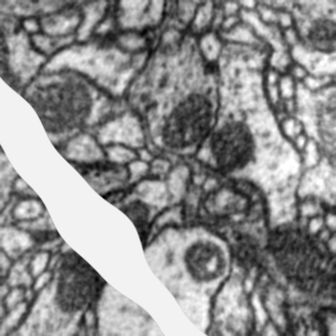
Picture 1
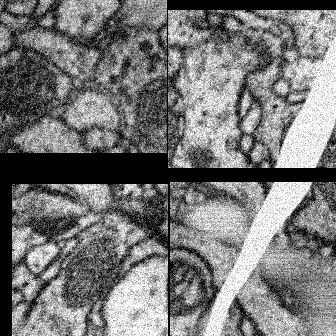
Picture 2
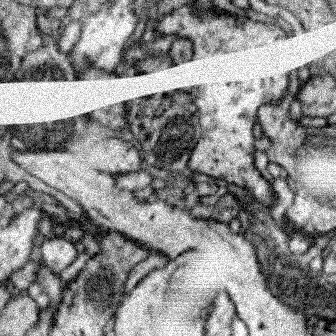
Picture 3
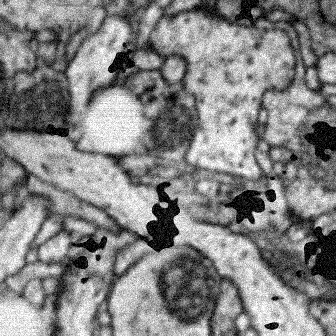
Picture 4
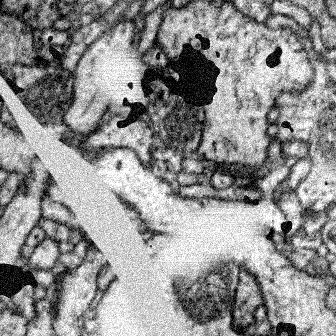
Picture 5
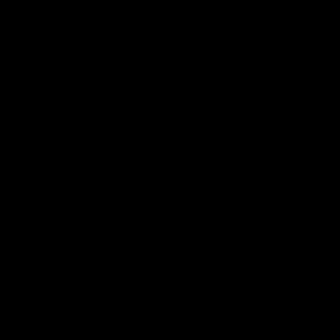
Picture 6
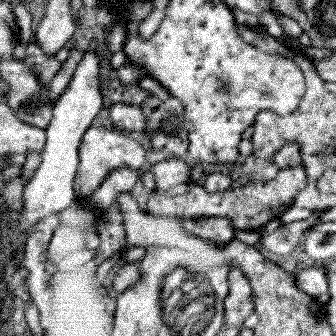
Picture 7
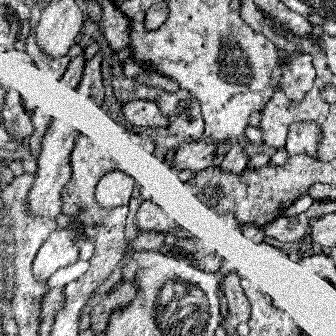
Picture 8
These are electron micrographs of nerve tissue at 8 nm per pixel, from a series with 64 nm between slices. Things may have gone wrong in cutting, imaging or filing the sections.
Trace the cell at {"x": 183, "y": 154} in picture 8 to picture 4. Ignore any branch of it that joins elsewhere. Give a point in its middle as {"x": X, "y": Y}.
{"x": 132, "y": 162}

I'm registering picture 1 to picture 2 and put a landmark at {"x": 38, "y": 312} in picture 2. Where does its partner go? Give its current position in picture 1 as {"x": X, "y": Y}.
{"x": 39, "y": 314}

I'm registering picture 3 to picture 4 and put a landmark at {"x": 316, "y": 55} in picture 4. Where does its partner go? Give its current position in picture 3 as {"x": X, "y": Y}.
{"x": 312, "y": 83}

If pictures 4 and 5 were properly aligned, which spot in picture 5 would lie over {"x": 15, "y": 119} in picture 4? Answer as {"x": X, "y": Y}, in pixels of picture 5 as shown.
{"x": 9, "y": 122}

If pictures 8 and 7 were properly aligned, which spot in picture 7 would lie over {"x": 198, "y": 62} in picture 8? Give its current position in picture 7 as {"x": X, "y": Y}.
{"x": 186, "y": 76}

